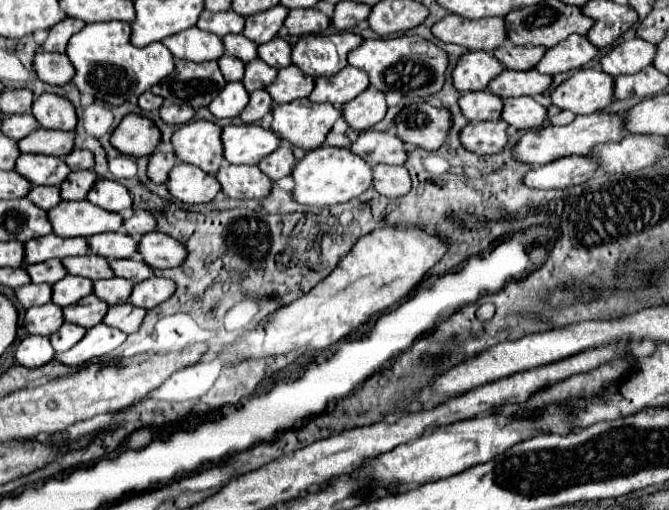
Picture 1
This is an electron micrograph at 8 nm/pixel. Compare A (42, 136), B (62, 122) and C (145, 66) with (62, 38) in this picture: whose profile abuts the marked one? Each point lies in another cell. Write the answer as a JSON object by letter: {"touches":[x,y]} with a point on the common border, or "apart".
{"A":"apart","B":"apart","C":{"touches":[73,35]}}

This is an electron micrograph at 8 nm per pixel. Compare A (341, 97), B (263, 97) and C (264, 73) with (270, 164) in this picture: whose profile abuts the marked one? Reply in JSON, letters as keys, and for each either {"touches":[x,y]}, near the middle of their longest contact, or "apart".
{"A":"apart","B":"apart","C":"apart"}

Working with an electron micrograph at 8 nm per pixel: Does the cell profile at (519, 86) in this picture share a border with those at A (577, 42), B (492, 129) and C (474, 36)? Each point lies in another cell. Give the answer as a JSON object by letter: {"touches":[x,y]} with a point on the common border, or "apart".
{"A":{"touches":[542,72]},"B":"apart","C":"apart"}

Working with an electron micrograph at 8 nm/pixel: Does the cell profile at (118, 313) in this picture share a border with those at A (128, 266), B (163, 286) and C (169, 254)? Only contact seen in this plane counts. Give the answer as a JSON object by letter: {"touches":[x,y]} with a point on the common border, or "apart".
{"A":"apart","B":{"touches":[138,305]},"C":"apart"}

